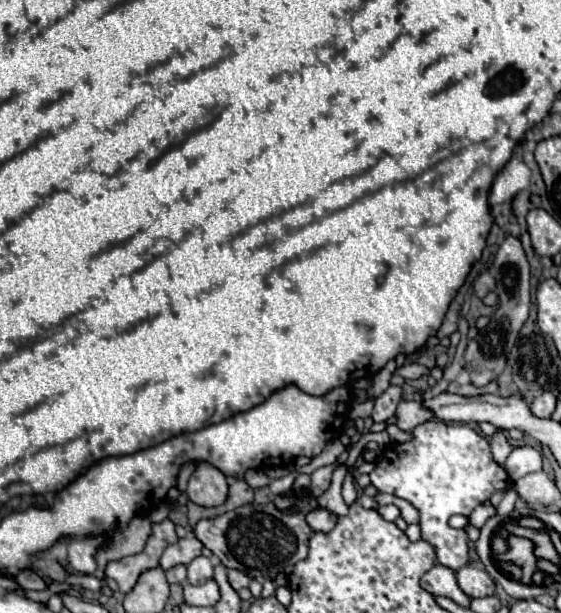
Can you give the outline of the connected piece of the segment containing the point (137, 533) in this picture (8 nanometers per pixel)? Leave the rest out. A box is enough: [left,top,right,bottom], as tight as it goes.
[97,515,151,569]

